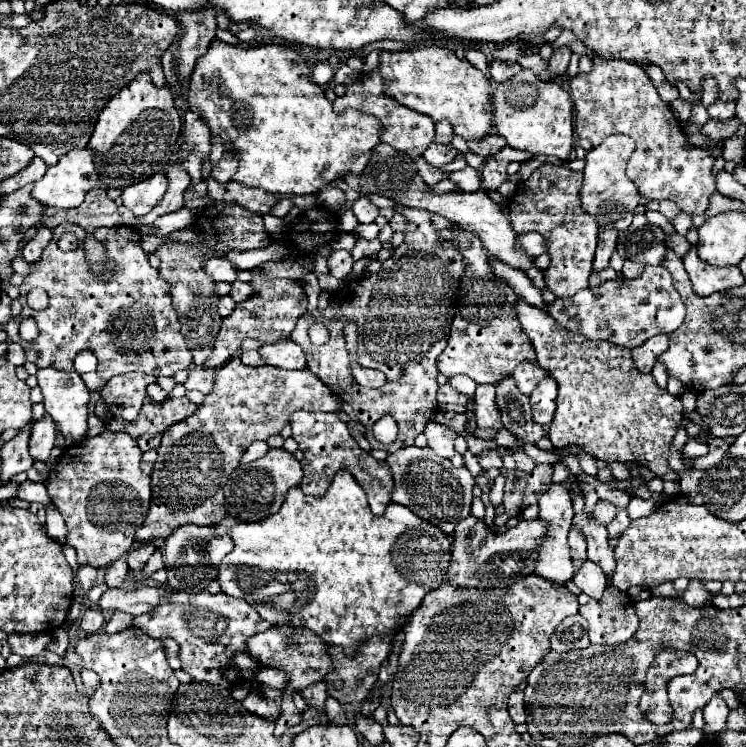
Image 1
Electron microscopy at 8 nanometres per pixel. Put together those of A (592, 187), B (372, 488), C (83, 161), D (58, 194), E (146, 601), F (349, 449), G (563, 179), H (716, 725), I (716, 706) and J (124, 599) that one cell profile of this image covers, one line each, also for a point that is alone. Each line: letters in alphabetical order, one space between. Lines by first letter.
A
B F
C D
E J
G
H I

